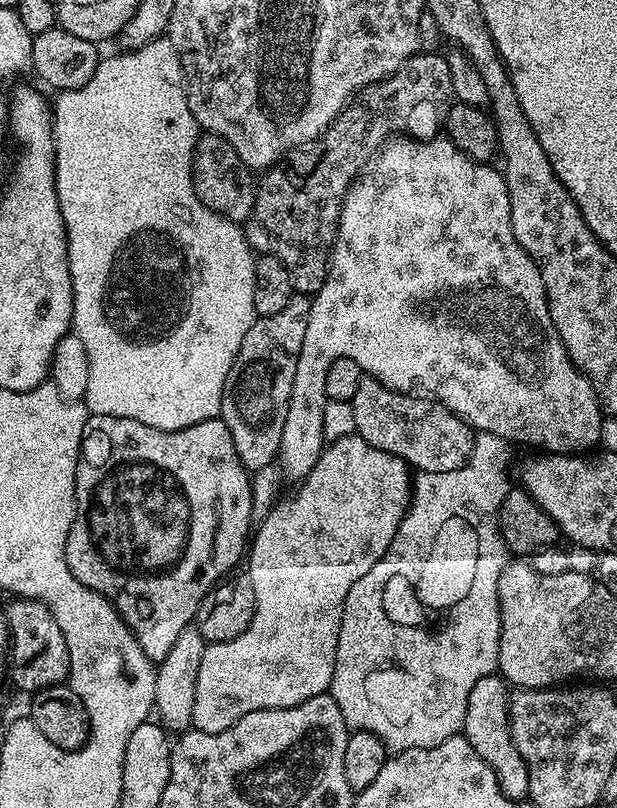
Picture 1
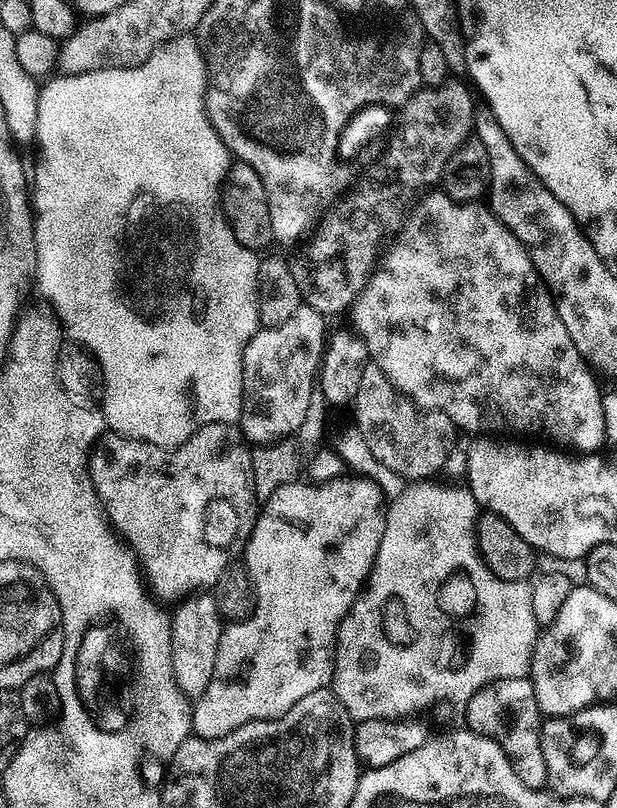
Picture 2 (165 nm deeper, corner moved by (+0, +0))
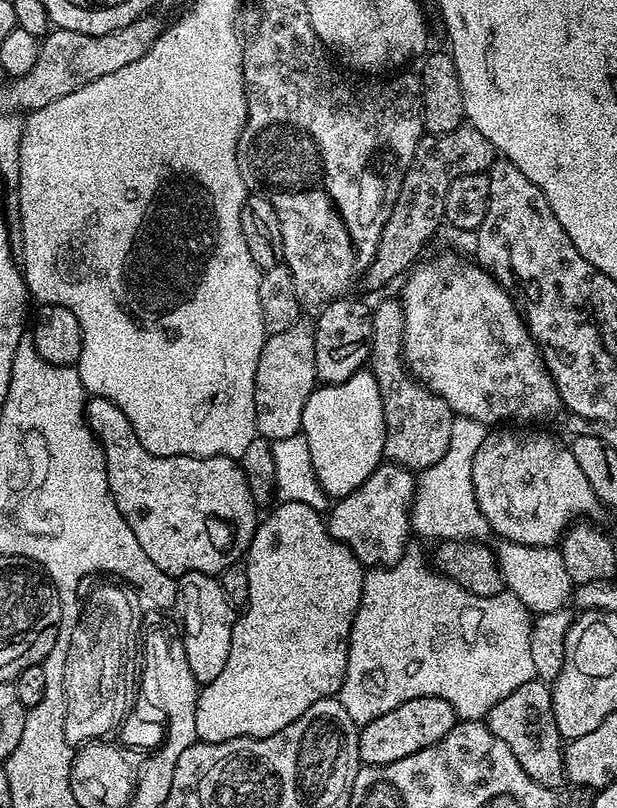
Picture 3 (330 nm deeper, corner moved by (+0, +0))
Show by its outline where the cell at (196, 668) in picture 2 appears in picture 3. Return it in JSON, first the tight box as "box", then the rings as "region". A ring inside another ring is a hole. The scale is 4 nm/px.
{"box":[175,572,237,685],"region":[[[187,572],[179,577],[175,603],[180,604],[182,639],[186,650],[186,662],[190,662],[190,674],[194,674],[197,685],[214,682],[230,658],[232,627],[236,625],[237,613],[224,596],[219,579],[206,572]]]}

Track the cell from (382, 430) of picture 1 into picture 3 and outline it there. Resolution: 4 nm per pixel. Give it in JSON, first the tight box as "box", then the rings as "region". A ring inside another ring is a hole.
{"box":[370,299,454,470],"region":[[[399,299],[384,300],[372,308],[370,370],[382,394],[385,457],[391,463],[400,464],[409,470],[434,466],[434,462],[446,454],[446,446],[450,446],[454,413],[441,396],[424,387],[405,361],[404,311]]]}

